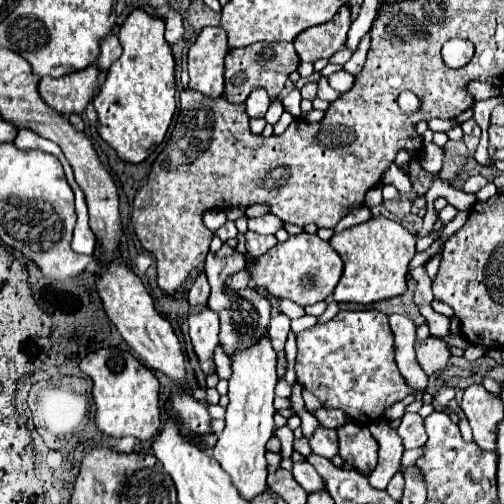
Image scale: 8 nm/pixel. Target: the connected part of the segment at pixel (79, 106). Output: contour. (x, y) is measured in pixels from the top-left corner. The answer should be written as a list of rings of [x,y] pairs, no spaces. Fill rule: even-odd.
[[[88,66],[86,70],[78,70],[60,78],[42,78],[38,84],[42,100],[60,114],[82,114],[88,102],[94,98],[94,90],[100,86],[100,70],[98,66]]]

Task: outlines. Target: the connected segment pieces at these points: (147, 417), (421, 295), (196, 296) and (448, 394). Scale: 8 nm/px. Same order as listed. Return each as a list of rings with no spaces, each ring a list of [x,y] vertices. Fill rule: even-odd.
[[[102,348],[90,352],[80,368],[92,378],[94,388],[92,396],[98,406],[96,410],[96,428],[112,438],[134,436],[142,442],[152,442],[160,428],[160,402],[158,402],[158,380],[150,368],[146,368],[138,358],[134,358],[126,350],[118,348]]]
[[[418,266],[412,270],[412,278],[416,278],[418,286],[416,286],[416,296],[414,296],[414,302],[418,306],[430,306],[432,304],[432,288],[430,288],[430,276],[426,272],[424,266]]]
[[[200,270],[200,272],[198,272],[196,282],[192,284],[192,288],[190,288],[190,292],[188,292],[190,308],[194,308],[194,306],[206,306],[208,294],[210,294],[210,284],[208,284],[206,272],[204,272],[204,270]]]
[[[442,386],[442,388],[436,392],[434,400],[436,400],[436,404],[438,404],[440,408],[446,408],[448,402],[454,400],[454,388],[452,388],[452,386]]]

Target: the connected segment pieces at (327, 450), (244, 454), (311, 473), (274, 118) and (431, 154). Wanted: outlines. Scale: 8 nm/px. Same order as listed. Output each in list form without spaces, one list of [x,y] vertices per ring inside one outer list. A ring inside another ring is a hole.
[[[320,426],[310,438],[310,448],[314,454],[324,458],[334,458],[338,454],[338,434],[336,430]]]
[[[264,334],[256,344],[244,350],[236,350],[230,358],[232,366],[232,376],[230,376],[230,388],[228,388],[228,398],[230,404],[226,408],[226,428],[218,436],[218,444],[212,452],[212,456],[218,460],[218,464],[224,468],[224,472],[232,478],[232,484],[238,488],[240,496],[246,500],[252,500],[254,496],[262,494],[266,490],[266,442],[270,440],[274,432],[274,384],[276,384],[276,350],[270,344],[268,334]]]
[[[298,462],[298,464],[294,464],[292,474],[294,474],[296,482],[298,482],[308,494],[312,494],[312,492],[322,492],[322,490],[326,488],[324,480],[320,478],[320,474],[316,472],[316,468],[314,468],[310,462]]]
[[[274,100],[270,104],[270,108],[268,108],[268,112],[266,112],[264,118],[266,118],[268,124],[276,124],[280,120],[280,116],[282,116],[282,100]]]
[[[426,142],[424,144],[424,150],[418,158],[420,166],[432,174],[438,174],[440,168],[442,168],[442,162],[444,162],[444,148],[442,146],[436,146],[434,142]]]

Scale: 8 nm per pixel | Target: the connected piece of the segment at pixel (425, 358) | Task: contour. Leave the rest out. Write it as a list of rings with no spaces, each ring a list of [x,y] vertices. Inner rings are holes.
[[[428,336],[426,340],[416,344],[416,358],[428,376],[432,376],[438,370],[444,370],[450,356],[452,354],[448,344],[438,336]]]

